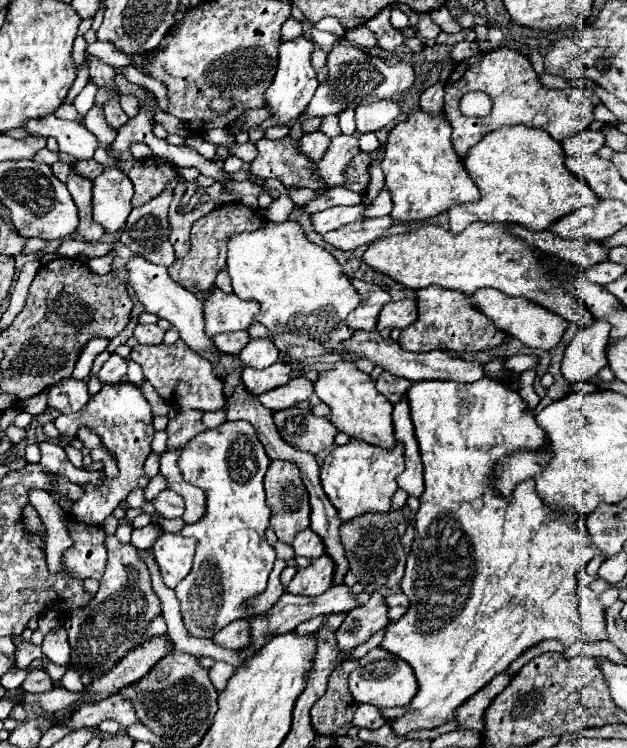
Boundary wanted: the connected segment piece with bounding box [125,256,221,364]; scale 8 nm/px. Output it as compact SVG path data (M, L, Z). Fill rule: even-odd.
M133 256L129 262L127 262L127 274L129 274L129 284L133 286L135 294L137 294L137 300L145 306L147 312L153 312L157 314L159 318L165 318L169 320L181 334L181 340L193 350L197 352L201 358L209 360L211 364L215 364L221 356L219 348L213 344L213 338L209 338L205 334L205 320L203 317L203 304L199 302L191 292L187 292L181 284L177 284L175 280L169 278L167 274L167 268L165 266L155 266L151 262L147 262L145 258L139 258L139 256Z

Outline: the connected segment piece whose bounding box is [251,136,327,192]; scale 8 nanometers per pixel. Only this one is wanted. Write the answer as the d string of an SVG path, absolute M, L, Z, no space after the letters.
M285 136L271 144L269 152L259 152L251 162L251 172L257 178L277 178L287 190L309 188L313 192L321 192L327 188L317 180L317 176L313 176L313 162L299 150L299 140Z

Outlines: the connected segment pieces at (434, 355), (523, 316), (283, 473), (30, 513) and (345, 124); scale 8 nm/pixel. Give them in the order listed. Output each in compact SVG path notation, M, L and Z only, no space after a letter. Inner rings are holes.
M357 330L347 342L347 352L349 354L357 354L359 358L367 358L373 364L381 366L383 370L391 372L393 376L401 376L407 378L411 382L423 382L423 380L453 380L453 382L475 382L481 380L485 376L485 368L481 362L467 362L455 356L449 356L443 350L431 350L431 352L407 352L403 350L395 340L391 338L381 338L381 334L377 330L373 332L365 332L365 330Z
M483 288L483 290L475 292L473 302L487 318L491 318L495 322L497 328L501 328L509 336L521 340L529 348L541 348L541 350L555 348L561 342L561 336L565 334L565 330L569 326L569 322L565 322L561 316L529 302L526 298L507 296L493 288Z
M275 460L269 464L265 474L265 490L267 490L267 506L271 508L271 526L281 542L291 544L295 534L309 526L309 496L299 476L299 468L293 462Z
M27 506L27 508L25 508L25 518L23 518L23 522L25 522L25 526L27 526L29 530L35 530L35 532L45 534L45 528L43 528L43 524L41 524L41 520L39 520L39 516L37 516L37 510L35 510L33 506Z
M351 106L338 115L339 125L343 134L351 135L356 131L355 108Z

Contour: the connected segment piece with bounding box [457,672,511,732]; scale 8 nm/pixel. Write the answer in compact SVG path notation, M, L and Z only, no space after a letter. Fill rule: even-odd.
M501 672L497 674L483 690L479 690L475 696L471 696L465 704L461 704L457 708L457 722L461 724L461 728L467 730L475 730L475 732L485 732L485 710L489 708L489 704L495 700L495 696L511 682L511 674L509 672Z

